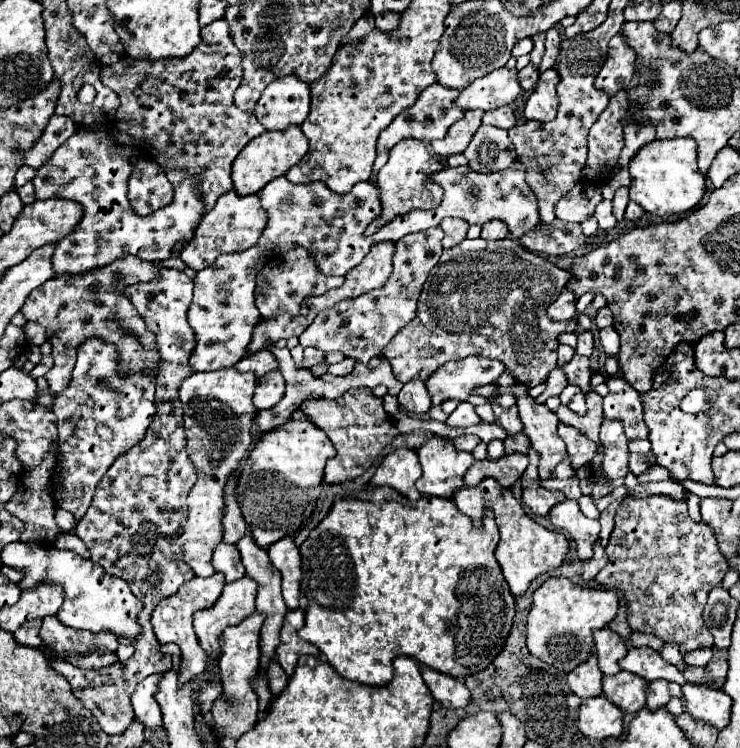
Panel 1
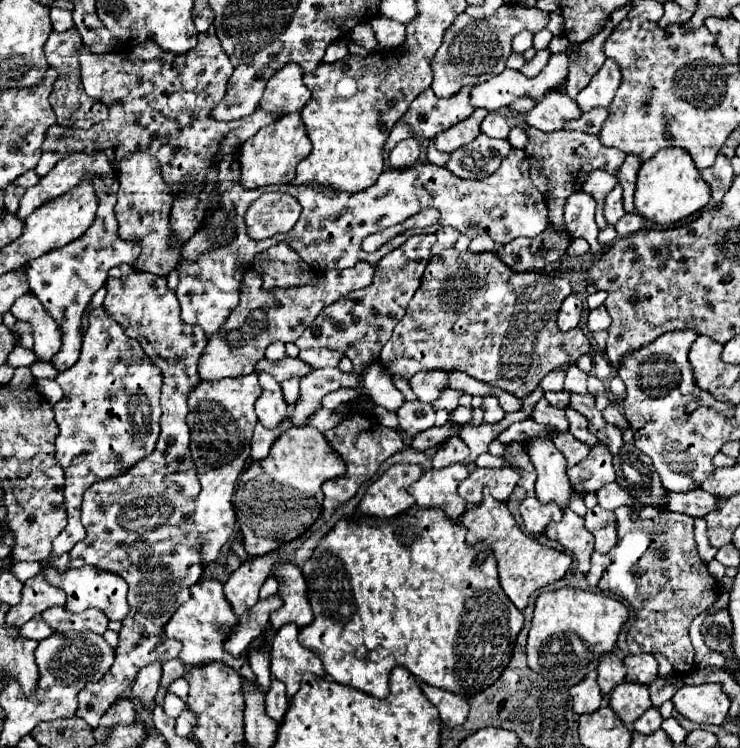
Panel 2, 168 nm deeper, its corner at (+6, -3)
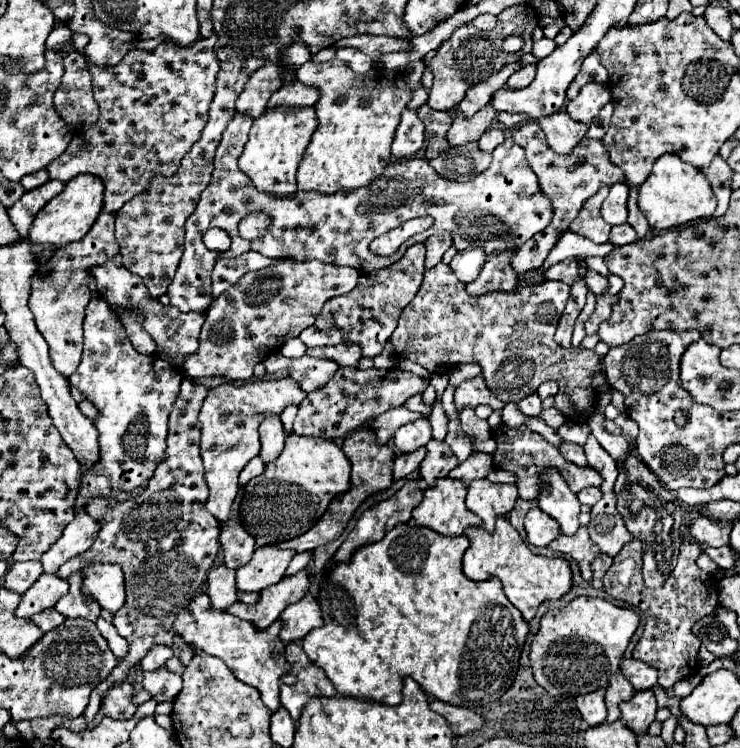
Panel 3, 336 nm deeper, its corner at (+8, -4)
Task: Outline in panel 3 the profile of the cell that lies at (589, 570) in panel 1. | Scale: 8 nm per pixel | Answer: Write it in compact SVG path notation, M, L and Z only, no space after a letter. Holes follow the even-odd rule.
M600 554L600 556L594 560L594 564L592 564L594 578L592 578L592 582L590 582L594 588L602 590L602 576L604 576L604 572L606 572L610 566L612 566L612 558L606 556L606 554Z

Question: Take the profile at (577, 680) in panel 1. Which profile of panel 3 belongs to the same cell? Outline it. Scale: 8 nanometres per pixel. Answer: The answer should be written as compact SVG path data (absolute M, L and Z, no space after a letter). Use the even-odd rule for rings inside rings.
M588 692L586 696L576 696L576 708L590 726L602 724L606 718L604 692Z

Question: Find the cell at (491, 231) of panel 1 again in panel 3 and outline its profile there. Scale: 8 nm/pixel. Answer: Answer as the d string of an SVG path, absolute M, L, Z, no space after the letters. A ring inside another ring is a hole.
M466 248L462 252L458 252L452 262L450 262L450 268L454 270L456 278L464 284L472 282L478 278L480 270L482 270L482 264L486 262L486 252L484 248Z

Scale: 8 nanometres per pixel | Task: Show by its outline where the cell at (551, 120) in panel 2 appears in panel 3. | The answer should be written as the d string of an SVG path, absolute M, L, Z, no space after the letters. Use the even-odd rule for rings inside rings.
M560 110L554 116L544 116L542 120L538 120L538 124L544 130L550 148L558 154L570 154L588 130L586 124L570 120L570 114L566 110Z

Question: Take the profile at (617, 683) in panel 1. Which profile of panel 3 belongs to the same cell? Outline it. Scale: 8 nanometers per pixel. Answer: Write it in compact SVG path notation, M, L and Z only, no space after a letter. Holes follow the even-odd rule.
M652 690L636 692L630 700L620 704L620 718L632 732L646 732L656 718L656 698Z

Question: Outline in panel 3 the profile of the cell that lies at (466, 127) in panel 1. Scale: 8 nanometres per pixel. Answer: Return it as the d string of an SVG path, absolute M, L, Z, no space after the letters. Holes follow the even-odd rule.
M490 106L482 108L472 118L456 116L450 130L448 130L448 136L446 136L448 144L450 146L462 146L462 144L478 140L482 136L482 132L486 132L492 126L494 116L496 116L496 110L490 108Z

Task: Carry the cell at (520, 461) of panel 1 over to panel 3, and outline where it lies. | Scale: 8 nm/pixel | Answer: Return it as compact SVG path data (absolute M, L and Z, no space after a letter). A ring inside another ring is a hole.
M488 478L474 480L468 486L466 506L478 514L488 532L494 532L494 522L498 516L506 516L518 498L516 484L496 484Z

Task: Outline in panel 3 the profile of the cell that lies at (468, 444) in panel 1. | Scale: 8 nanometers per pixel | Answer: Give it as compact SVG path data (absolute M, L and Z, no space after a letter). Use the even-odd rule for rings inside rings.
M430 440L426 448L428 448L428 454L420 464L420 476L426 480L428 486L434 486L436 478L448 476L448 472L458 464L458 458L440 440Z

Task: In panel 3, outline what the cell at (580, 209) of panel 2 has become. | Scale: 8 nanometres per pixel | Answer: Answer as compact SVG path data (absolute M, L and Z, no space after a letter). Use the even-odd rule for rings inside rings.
M588 270L584 280L586 280L588 288L590 288L596 296L600 296L600 294L606 290L606 286L608 286L608 280L606 280L602 274L598 274L596 270Z

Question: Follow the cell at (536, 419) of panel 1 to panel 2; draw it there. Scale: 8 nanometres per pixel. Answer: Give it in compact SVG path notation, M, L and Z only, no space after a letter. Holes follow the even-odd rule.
M550 437L528 439L526 447L528 447L530 461L534 463L538 473L538 479L534 485L536 499L540 503L556 503L564 511L572 497L564 455L560 455L560 451L550 441Z

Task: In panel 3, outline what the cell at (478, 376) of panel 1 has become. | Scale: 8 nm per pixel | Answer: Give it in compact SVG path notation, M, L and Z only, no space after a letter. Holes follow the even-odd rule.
M338 368L330 378L326 388L318 388L318 392L306 394L306 400L298 406L298 414L294 420L294 432L300 436L316 436L326 440L344 438L346 432L360 428L370 418L378 414L402 406L410 396L420 394L426 386L426 378L416 376L412 372L400 370L358 370L358 368Z

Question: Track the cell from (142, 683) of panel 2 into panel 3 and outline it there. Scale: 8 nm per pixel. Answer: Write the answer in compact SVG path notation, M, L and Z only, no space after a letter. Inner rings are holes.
M156 646L156 648L152 648L152 650L148 652L146 658L142 658L140 670L144 670L144 672L154 672L154 670L162 668L164 662L166 662L168 658L172 658L172 656L174 656L172 648L168 648L168 646Z

